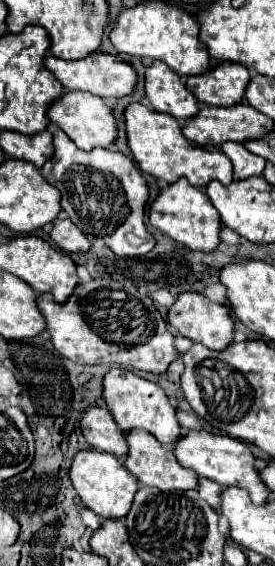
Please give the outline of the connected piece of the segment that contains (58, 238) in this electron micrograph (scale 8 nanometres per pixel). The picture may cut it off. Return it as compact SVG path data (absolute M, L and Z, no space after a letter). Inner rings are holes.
M56 218L52 222L50 238L64 252L86 252L90 248L88 238L68 218L64 218L64 220L62 218Z

